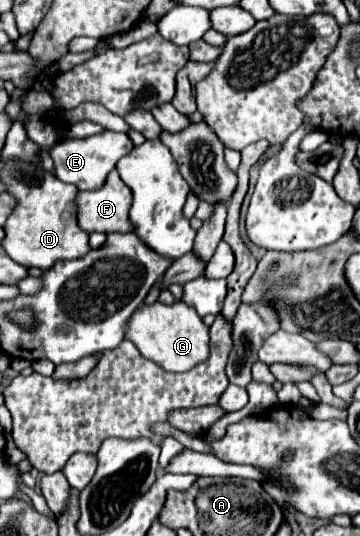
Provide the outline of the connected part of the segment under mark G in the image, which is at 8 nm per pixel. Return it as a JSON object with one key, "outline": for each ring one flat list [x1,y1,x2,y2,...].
{"outline":[[159,301,141,305,127,325,125,339,133,341,145,359,159,363,159,367,171,373,189,371,209,357,209,327,201,321,197,311,183,301,175,301,173,305]]}

